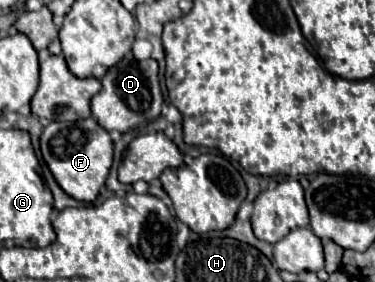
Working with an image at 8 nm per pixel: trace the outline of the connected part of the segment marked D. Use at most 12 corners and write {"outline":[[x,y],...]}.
{"outline":[[125,57],[101,79],[91,115],[131,131],[161,115],[157,61]]}

